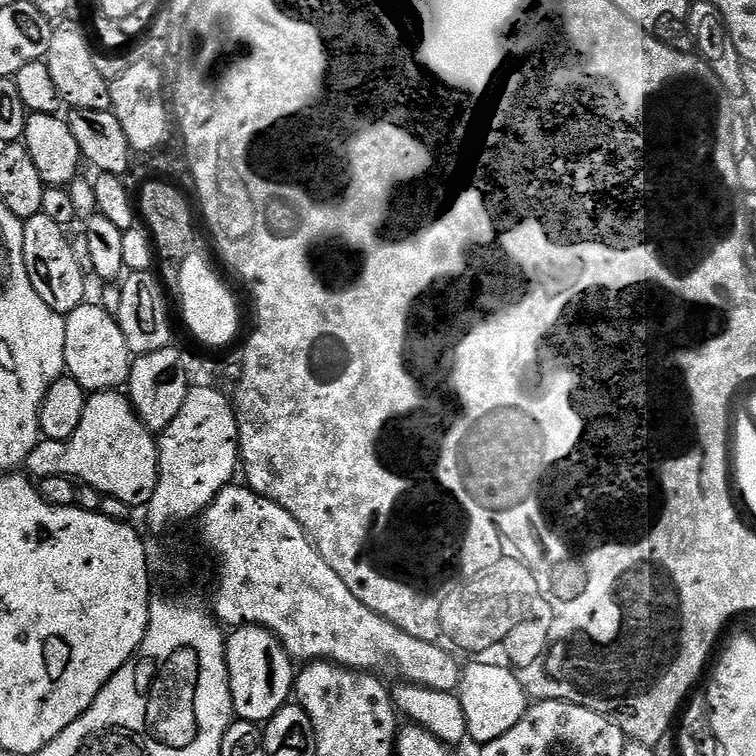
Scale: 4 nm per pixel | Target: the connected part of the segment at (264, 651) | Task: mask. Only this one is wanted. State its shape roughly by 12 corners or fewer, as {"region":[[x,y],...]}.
{"region":[[229,631],[232,711],[267,722],[294,692],[272,632]]}

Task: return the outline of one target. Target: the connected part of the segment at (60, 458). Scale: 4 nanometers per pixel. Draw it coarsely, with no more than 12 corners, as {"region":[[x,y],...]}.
{"region":[[93,392],[68,440],[41,439],[23,467],[144,506],[153,433],[127,395]]}

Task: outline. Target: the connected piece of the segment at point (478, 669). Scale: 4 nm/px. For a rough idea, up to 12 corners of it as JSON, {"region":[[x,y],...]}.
{"region":[[507,663],[463,665],[467,739],[502,738],[530,697]]}

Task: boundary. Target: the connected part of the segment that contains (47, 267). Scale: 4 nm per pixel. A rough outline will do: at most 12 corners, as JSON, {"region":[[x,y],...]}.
{"region":[[23,221],[22,258],[50,310],[86,300],[86,274],[58,222]]}

